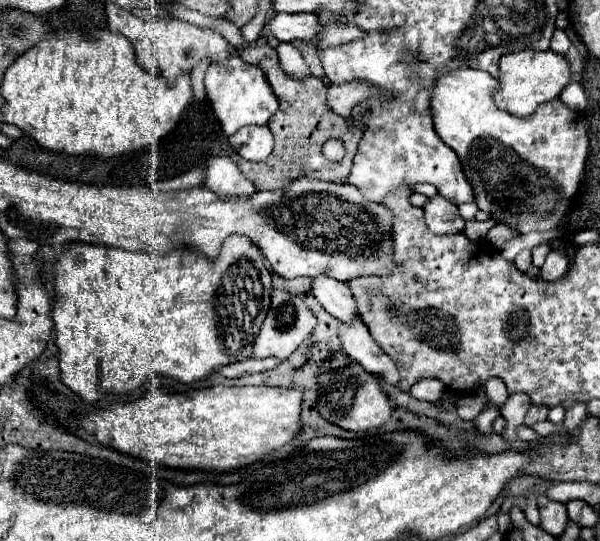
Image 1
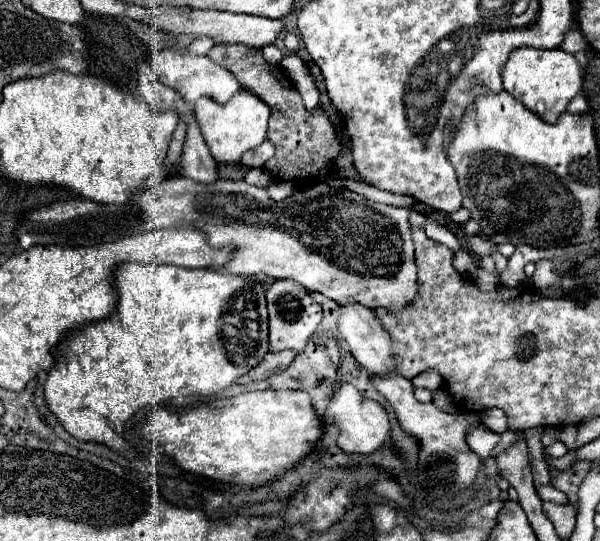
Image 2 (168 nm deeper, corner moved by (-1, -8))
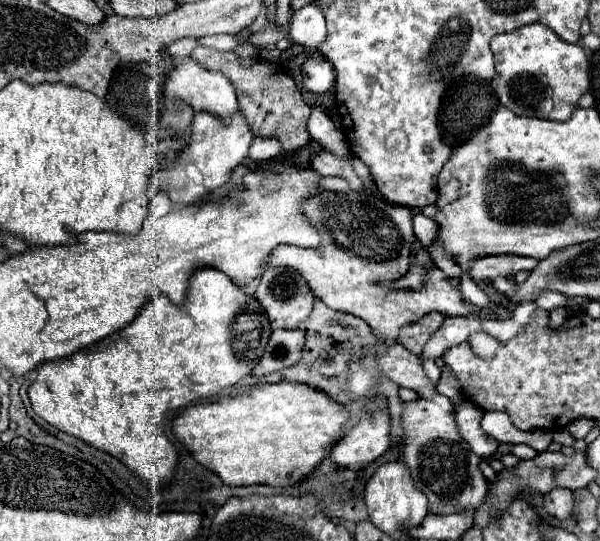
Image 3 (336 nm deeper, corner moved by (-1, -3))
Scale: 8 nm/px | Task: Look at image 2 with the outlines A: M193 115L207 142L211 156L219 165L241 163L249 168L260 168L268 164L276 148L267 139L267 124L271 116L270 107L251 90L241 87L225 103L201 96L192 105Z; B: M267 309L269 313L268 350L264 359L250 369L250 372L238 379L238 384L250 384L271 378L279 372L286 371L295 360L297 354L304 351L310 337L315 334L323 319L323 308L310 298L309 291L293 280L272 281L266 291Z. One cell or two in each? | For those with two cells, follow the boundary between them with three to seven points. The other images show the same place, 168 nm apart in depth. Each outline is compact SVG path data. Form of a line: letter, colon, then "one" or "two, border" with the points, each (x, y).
A: two, border (267, 139), (264, 139), (254, 148), (250, 148), (240, 158), (241, 162)
B: two, border (269, 351), (290, 350), (296, 355)

